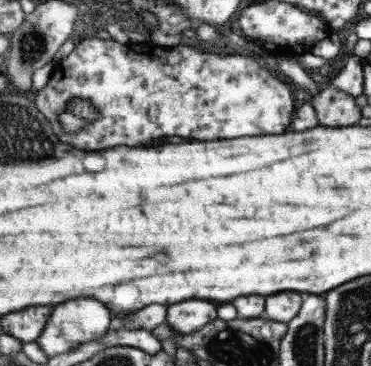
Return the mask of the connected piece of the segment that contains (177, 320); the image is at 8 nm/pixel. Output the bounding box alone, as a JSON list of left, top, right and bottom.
[170,299,218,333]

